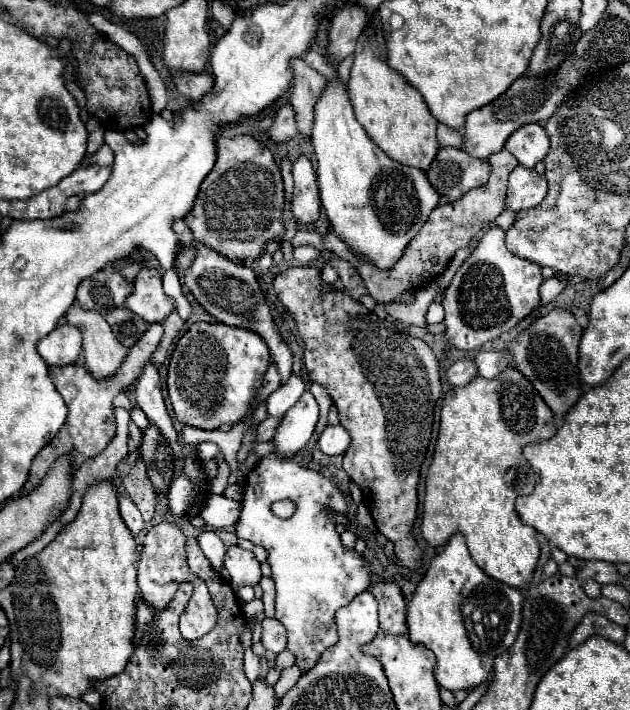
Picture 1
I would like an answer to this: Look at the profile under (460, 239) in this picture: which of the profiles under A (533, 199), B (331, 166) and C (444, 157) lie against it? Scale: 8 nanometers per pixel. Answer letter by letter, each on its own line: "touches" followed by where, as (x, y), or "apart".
A: touches (507, 186)
B: touches (370, 260)
C: touches (477, 186)

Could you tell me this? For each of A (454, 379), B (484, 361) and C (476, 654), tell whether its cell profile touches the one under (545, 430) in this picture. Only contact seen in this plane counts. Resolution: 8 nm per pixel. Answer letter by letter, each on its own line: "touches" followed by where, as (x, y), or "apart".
A: touches (465, 384)
B: touches (496, 375)
C: touches (476, 562)

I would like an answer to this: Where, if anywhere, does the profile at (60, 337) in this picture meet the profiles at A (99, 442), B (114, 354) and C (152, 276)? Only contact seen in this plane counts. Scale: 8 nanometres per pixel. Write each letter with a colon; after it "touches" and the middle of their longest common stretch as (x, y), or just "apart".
A: touches (62, 365)
B: touches (80, 332)
C: apart

